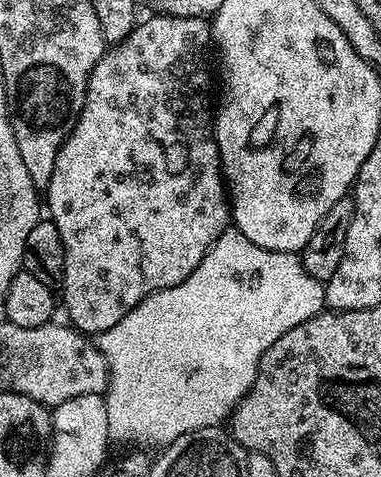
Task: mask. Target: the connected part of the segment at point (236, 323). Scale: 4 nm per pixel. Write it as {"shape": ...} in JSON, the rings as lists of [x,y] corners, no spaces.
{"shape":[[[236,227],[225,229],[223,235],[219,235],[219,239],[215,239],[215,243],[207,251],[207,255],[203,255],[199,267],[195,267],[195,271],[191,271],[191,275],[187,275],[187,279],[183,279],[183,283],[149,294],[130,313],[123,315],[123,319],[119,319],[119,323],[115,323],[115,327],[96,334],[95,344],[106,359],[109,368],[109,385],[103,396],[107,407],[110,442],[122,441],[125,445],[142,445],[145,449],[154,448],[153,450],[156,450],[158,447],[170,445],[175,439],[179,439],[179,435],[187,435],[191,431],[217,427],[228,422],[233,415],[233,409],[243,399],[243,395],[247,395],[257,374],[259,359],[263,359],[267,347],[271,347],[271,343],[275,343],[275,339],[287,335],[287,331],[291,331],[291,327],[299,327],[299,323],[311,319],[325,308],[324,284],[315,280],[311,275],[307,275],[307,271],[303,271],[303,263],[298,254],[267,251],[263,247],[259,247],[259,243],[251,243],[251,239],[247,239],[247,235],[240,233]]]}

